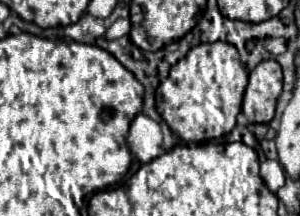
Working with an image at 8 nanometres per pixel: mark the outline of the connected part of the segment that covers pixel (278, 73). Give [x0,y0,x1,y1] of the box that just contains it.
[243,60,283,124]

